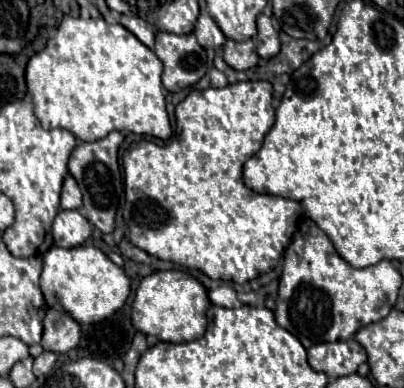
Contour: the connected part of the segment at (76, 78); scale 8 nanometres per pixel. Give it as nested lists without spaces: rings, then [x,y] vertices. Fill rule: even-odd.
[[[64,16],[56,36],[50,38],[46,48],[34,54],[26,66],[27,91],[34,100],[34,110],[42,126],[46,130],[50,128],[70,130],[82,142],[100,140],[108,136],[112,130],[154,136],[163,141],[171,139],[172,126],[164,106],[161,76],[160,58],[122,24],[110,24],[104,18],[84,20]]]

